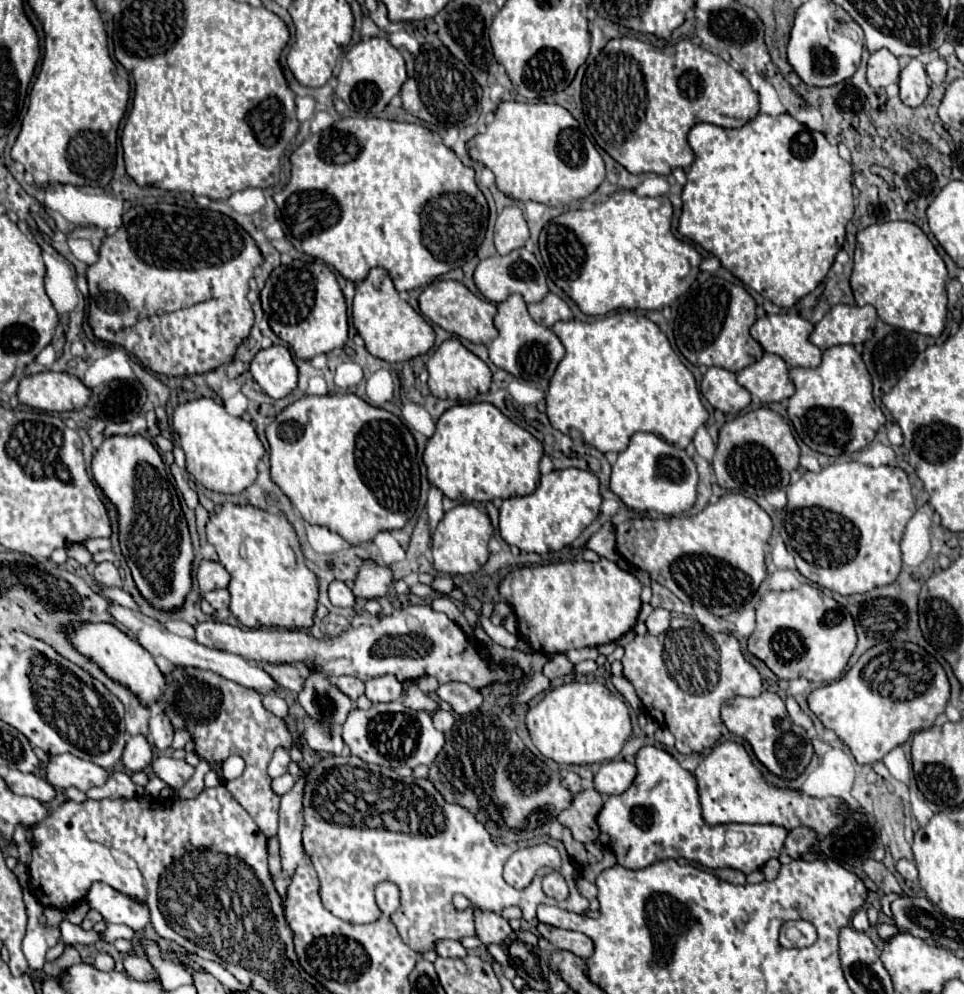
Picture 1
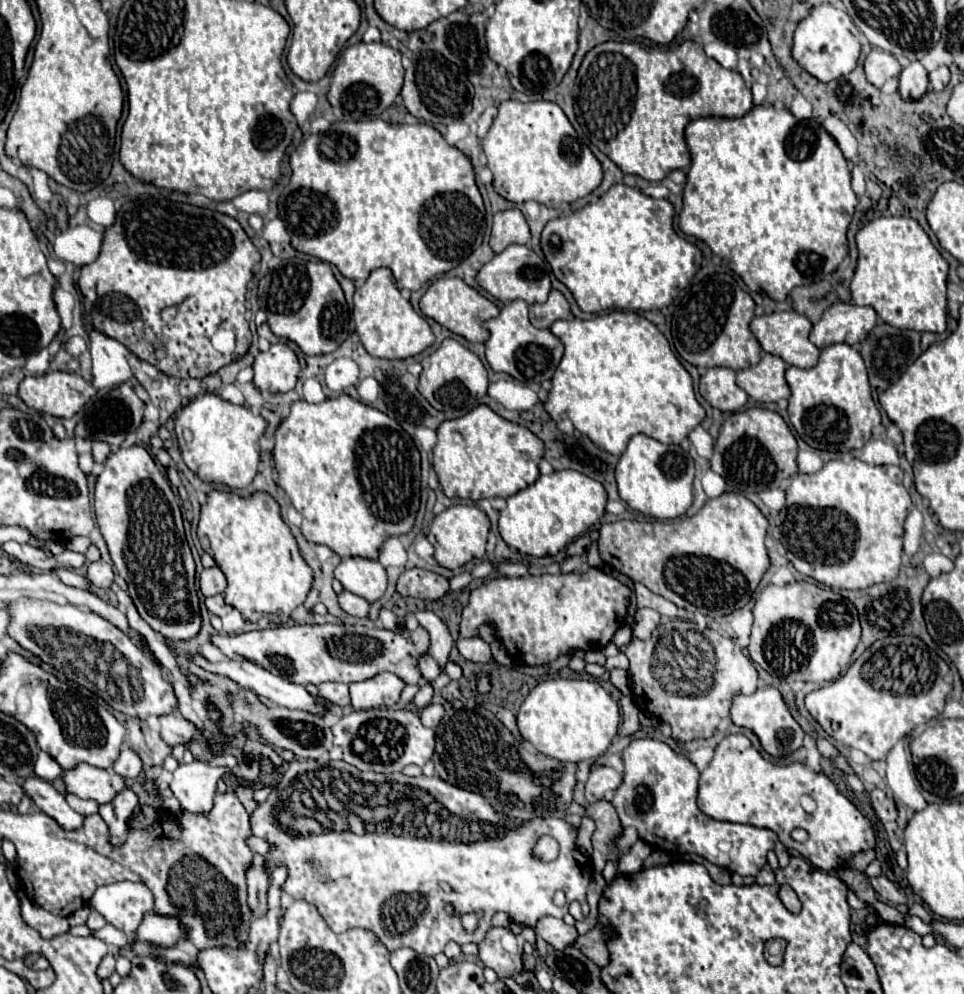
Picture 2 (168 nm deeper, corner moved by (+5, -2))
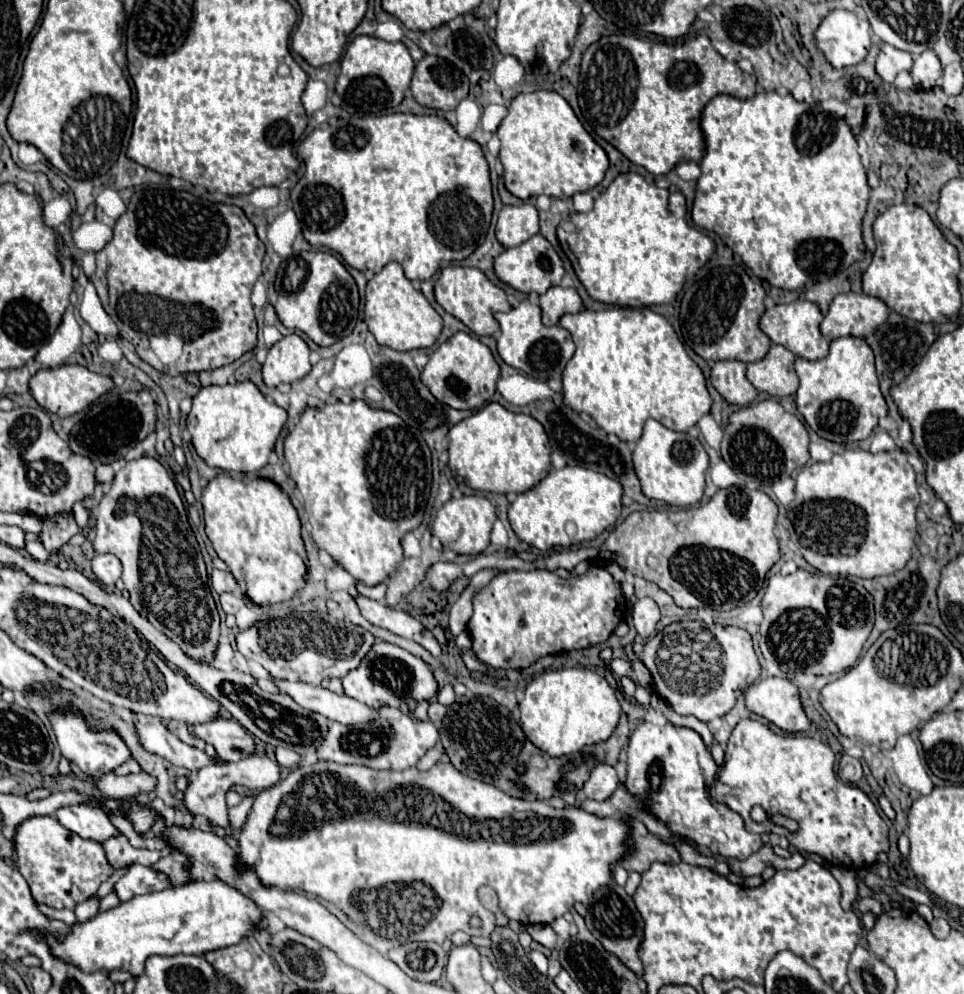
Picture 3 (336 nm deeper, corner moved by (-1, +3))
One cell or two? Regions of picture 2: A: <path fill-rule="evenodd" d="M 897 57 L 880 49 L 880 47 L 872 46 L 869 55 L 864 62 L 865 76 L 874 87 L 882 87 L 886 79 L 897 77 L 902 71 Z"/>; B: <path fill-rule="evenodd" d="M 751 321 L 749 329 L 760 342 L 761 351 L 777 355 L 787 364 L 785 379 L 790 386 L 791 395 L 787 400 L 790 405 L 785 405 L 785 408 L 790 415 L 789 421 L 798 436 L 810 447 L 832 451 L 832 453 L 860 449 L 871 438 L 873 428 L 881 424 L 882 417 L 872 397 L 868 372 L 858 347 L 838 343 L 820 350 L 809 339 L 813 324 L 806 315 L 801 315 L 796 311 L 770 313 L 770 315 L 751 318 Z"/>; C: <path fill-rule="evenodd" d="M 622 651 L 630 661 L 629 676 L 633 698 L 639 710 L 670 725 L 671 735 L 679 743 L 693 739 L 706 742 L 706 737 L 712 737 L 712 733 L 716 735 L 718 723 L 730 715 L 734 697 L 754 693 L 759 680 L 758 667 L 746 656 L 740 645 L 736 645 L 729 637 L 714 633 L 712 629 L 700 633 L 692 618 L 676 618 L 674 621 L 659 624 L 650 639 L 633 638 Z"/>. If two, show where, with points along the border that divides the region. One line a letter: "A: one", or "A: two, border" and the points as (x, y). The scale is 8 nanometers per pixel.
A: one
B: two, border (821, 350), (817, 362), (808, 368), (787, 366)
C: one

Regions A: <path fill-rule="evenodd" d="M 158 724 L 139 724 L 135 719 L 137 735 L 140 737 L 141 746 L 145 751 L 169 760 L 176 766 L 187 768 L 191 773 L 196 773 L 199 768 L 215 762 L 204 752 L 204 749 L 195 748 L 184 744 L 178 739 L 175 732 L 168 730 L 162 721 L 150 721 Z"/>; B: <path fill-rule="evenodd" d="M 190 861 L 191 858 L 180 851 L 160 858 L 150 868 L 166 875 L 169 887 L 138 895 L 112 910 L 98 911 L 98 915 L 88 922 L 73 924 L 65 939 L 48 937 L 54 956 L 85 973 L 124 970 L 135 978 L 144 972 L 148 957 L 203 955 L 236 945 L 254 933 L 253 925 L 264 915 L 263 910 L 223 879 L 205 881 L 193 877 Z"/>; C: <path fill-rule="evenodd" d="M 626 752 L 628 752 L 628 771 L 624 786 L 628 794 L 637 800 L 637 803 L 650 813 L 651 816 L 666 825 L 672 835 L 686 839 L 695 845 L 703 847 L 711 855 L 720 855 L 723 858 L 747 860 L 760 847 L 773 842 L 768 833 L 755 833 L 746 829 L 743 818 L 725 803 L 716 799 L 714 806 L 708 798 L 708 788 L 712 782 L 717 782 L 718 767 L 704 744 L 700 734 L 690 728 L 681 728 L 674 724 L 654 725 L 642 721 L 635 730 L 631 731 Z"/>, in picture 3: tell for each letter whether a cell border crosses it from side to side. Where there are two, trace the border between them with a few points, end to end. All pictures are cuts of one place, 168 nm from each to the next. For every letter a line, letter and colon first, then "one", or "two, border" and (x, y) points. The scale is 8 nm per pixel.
A: one
B: two, border (196, 878), (193, 881), (183, 882), (180, 885), (170, 885)
C: one

